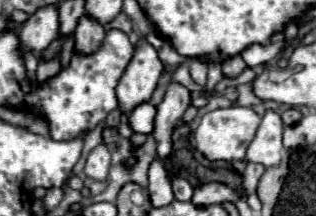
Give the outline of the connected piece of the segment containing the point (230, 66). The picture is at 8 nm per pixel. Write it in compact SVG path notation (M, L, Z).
M241 55L231 57L229 61L223 63L223 75L225 75L225 77L237 77L245 67L247 67L247 65L245 65L245 61L241 59Z

